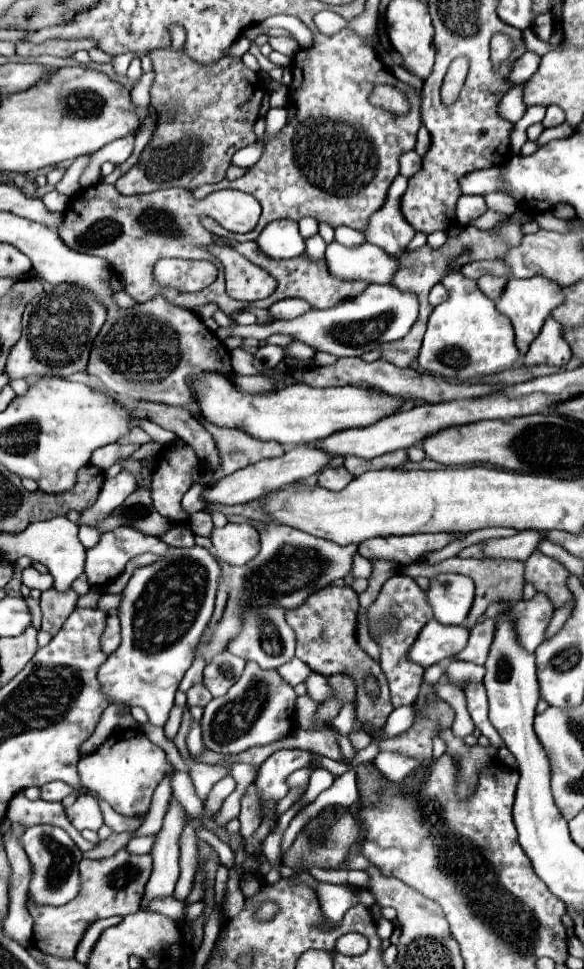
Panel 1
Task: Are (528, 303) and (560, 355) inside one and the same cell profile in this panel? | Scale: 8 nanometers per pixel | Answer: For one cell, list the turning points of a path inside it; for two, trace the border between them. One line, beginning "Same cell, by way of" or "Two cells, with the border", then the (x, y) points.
Two cells, with the border (522, 357), (526, 355), (530, 345), (540, 334), (544, 323), (551, 318)

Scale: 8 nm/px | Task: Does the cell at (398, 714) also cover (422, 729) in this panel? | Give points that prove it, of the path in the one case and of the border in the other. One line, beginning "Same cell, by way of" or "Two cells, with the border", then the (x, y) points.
Two cells, with the border (385, 737), (392, 738), (393, 736), (401, 735), (402, 733), (408, 731), (410, 727), (412, 727), (414, 721), (416, 720), (416, 709), (413, 706)

